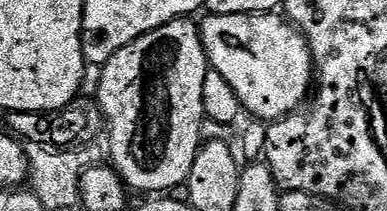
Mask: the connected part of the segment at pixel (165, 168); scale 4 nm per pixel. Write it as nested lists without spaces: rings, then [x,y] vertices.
[[[180,19],[149,31],[114,53],[99,75],[97,100],[103,110],[106,132],[111,132],[110,164],[132,190],[147,193],[143,195],[163,195],[186,182],[200,151],[205,120],[203,88],[209,62],[207,52],[203,50],[200,26],[193,22]]]

